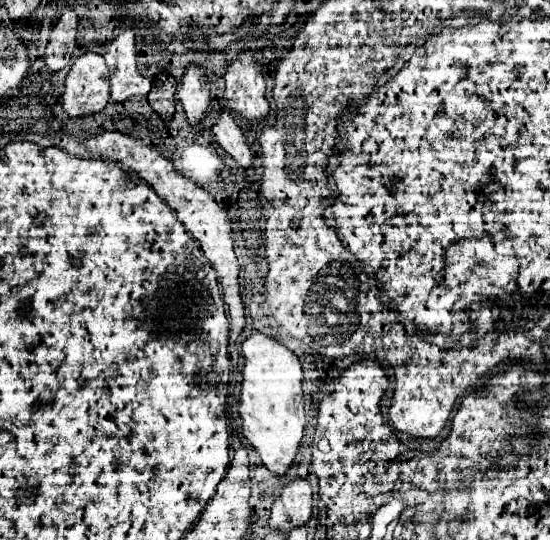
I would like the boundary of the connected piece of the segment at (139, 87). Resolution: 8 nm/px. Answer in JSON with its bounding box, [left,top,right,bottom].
[105,30,151,102]

